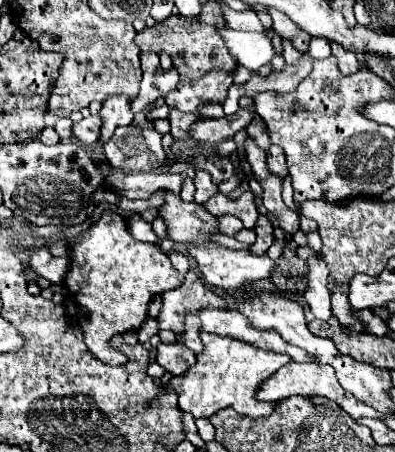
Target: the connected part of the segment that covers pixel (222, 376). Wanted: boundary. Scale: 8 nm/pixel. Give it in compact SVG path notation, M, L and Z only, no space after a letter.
M201 333L203 341L203 353L199 353L195 359L195 367L185 371L183 375L171 377L169 387L179 395L179 407L193 417L211 417L215 411L223 407L233 407L237 413L247 417L267 417L275 411L277 403L271 401L259 401L257 391L263 381L267 381L275 371L291 359L287 355L261 349L255 345L249 345L239 339L221 337L217 333Z

